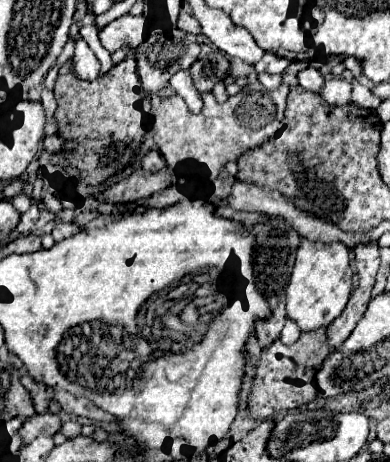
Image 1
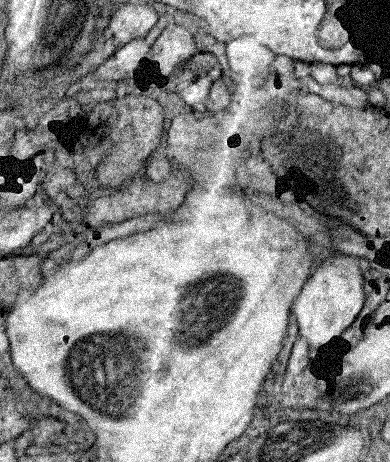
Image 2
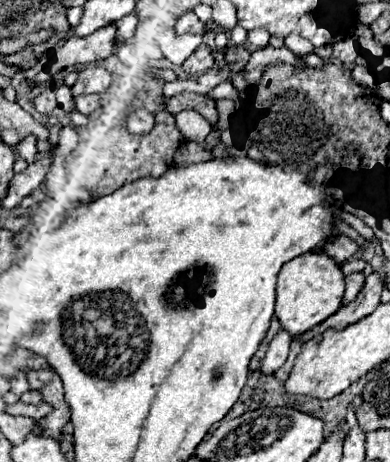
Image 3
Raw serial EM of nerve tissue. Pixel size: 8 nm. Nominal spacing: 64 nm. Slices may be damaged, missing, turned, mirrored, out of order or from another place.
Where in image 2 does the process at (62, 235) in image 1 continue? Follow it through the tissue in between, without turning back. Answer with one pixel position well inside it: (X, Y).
(63, 255)

